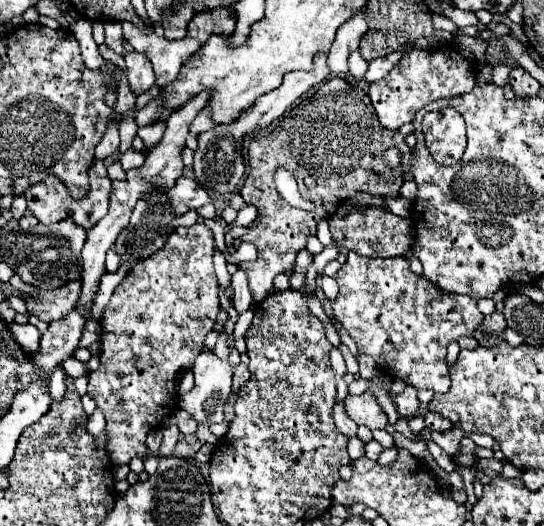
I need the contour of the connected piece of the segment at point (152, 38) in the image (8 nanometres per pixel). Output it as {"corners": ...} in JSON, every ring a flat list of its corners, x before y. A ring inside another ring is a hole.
{"corners":[[122,22,122,34,124,40,132,44,136,52,142,52,150,58,156,74,156,82,160,86,166,86,176,78,180,72,180,66,184,64,184,58,192,56,202,42,196,42,196,38,182,38,182,40,168,40,160,38,150,32,140,32,132,22]]}

